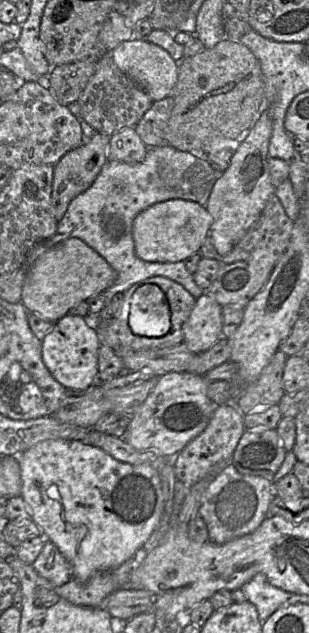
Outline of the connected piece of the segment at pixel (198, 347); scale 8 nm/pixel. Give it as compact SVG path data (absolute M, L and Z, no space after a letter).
M203 293L183 325L183 343L195 355L209 350L222 337L222 306Z

